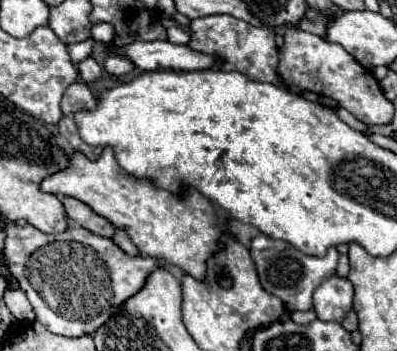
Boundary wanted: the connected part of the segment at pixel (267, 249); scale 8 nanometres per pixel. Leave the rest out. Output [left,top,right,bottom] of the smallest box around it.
[250,235,338,311]

